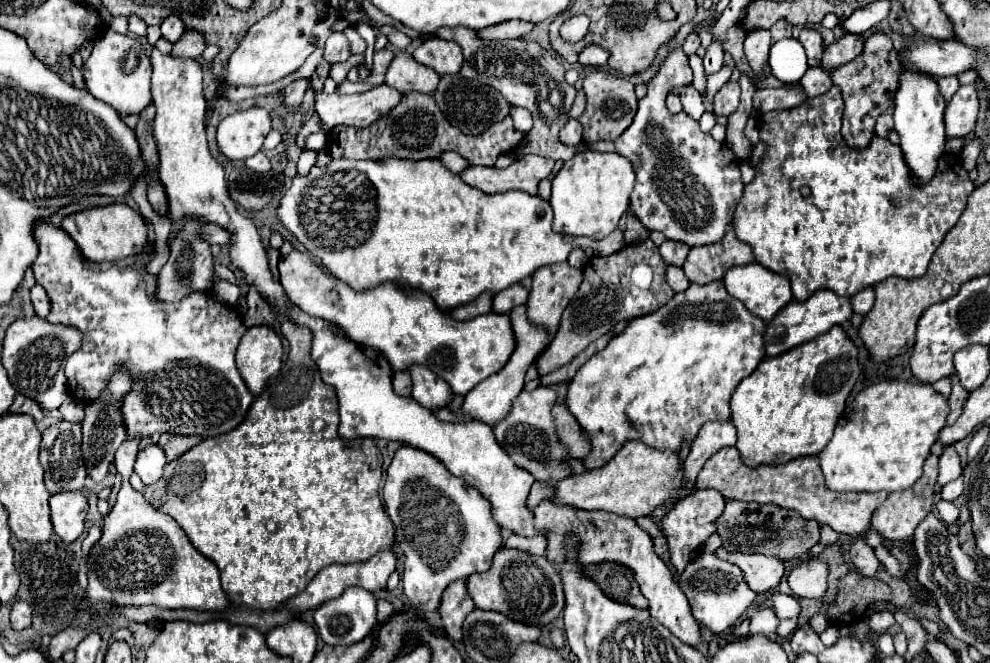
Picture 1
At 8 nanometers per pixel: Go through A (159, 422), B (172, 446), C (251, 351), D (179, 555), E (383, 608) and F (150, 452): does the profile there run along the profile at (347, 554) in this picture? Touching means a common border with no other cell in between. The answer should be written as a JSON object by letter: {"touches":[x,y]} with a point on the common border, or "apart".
{"A":{"touches":[236,426]},"B":{"touches":[187,450]},"C":{"touches":[271,381]},"D":{"touches":[185,534]},"E":"apart","F":{"touches":[151,483]}}

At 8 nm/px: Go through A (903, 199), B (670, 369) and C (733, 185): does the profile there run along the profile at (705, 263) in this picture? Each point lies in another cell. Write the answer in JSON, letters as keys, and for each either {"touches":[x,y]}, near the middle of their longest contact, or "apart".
{"A":{"touches":[744,242]},"B":{"touches":[707,283]},"C":{"touches":[714,242]}}

